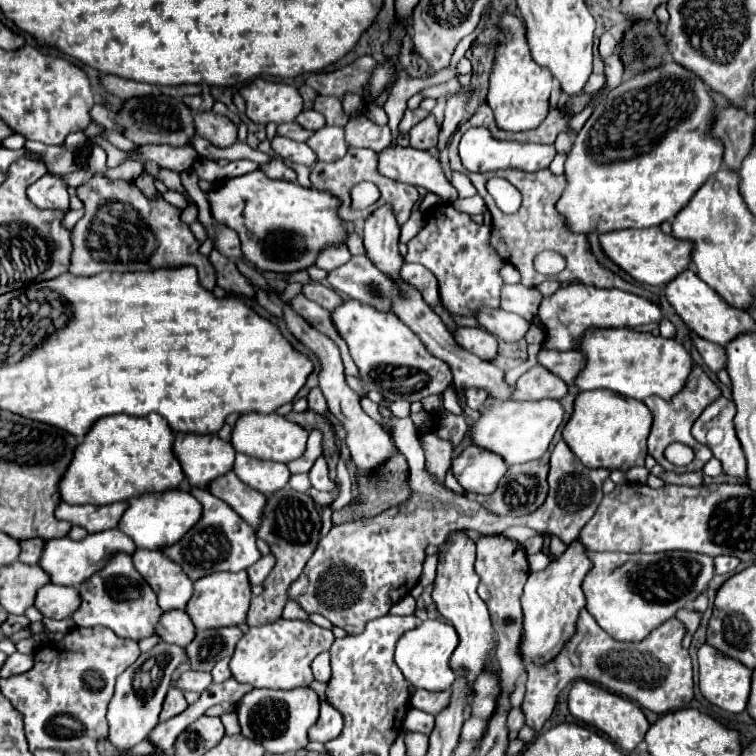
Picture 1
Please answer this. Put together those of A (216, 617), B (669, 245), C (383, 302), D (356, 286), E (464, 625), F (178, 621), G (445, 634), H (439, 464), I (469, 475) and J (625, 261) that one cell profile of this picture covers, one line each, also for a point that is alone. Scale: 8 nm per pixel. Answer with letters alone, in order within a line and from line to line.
A
B J
C D
E
F
G
H
I

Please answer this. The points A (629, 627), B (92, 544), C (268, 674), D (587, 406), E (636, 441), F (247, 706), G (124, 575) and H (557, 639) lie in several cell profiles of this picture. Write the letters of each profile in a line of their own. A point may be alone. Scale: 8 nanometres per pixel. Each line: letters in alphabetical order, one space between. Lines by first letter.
A
B
C
D E
F
G
H

